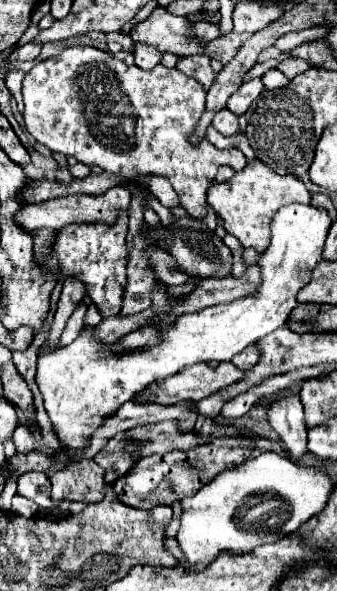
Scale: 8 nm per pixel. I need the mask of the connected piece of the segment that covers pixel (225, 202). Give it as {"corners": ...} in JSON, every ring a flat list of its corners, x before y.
{"corners":[[262,160,248,162,226,182,214,182,208,192,208,204,222,218,228,234,236,236,244,248,254,248,264,252,270,242,270,220,274,212,290,202,310,202,310,192,306,186,292,174,278,174]]}

